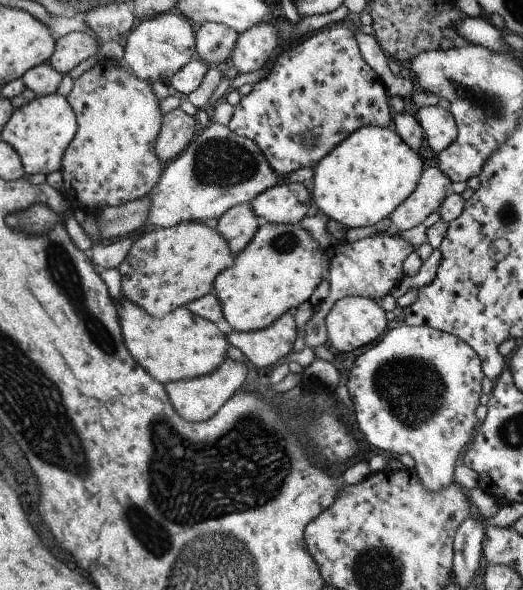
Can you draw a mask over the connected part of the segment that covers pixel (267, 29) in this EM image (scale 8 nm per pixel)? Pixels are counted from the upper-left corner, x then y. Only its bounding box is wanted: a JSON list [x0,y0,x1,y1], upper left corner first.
[231,22,282,74]

